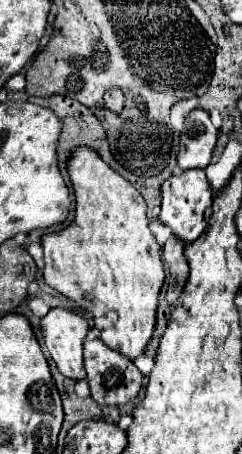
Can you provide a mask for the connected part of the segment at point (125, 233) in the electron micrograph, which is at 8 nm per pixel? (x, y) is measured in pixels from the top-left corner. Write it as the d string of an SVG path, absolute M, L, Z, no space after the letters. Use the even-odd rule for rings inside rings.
M81 146L73 152L69 160L69 176L75 188L75 220L61 232L45 234L41 238L45 250L45 282L61 292L63 296L75 300L81 308L93 314L95 328L101 332L101 340L135 360L141 356L155 332L157 320L157 306L159 306L159 292L165 282L165 266L161 258L161 246L157 244L155 236L149 230L147 214L145 214L145 200L143 196L115 170L111 170L97 152L87 146Z

